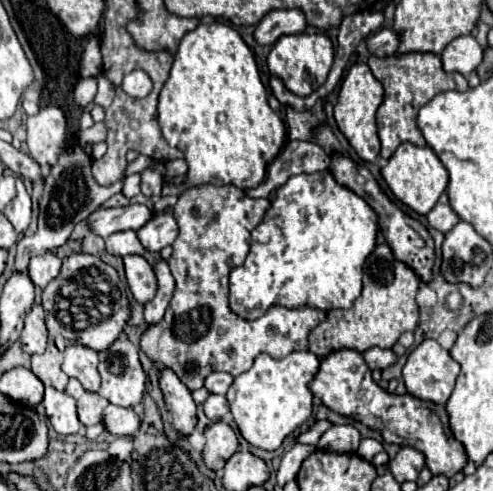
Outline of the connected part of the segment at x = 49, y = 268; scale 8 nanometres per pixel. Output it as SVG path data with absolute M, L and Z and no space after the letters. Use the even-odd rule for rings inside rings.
M49 251L43 255L35 255L29 261L29 277L33 285L41 289L47 287L47 283L59 275L59 269L61 269L61 259Z

